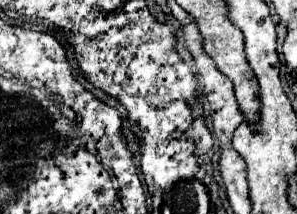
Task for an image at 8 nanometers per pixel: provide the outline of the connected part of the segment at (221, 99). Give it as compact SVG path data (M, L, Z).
M190 24L190 26L184 26L182 30L184 30L186 48L192 52L194 62L196 62L196 68L198 68L198 74L200 74L200 78L202 78L202 92L204 92L208 104L210 104L210 116L212 116L212 126L214 126L212 132L214 132L216 140L220 142L220 148L222 148L222 150L234 152L234 148L232 148L232 136L234 136L234 130L242 124L244 118L242 118L242 112L240 112L240 108L238 108L238 102L236 102L236 98L234 98L232 80L230 80L228 76L224 76L224 74L216 68L214 60L204 52L204 48L202 48L202 36L200 36L198 26L196 26L196 24Z

